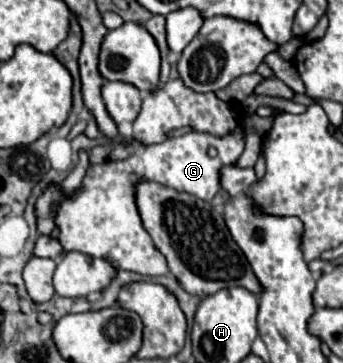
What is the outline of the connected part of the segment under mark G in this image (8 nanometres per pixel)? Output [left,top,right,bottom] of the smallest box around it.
[35,126,245,276]

